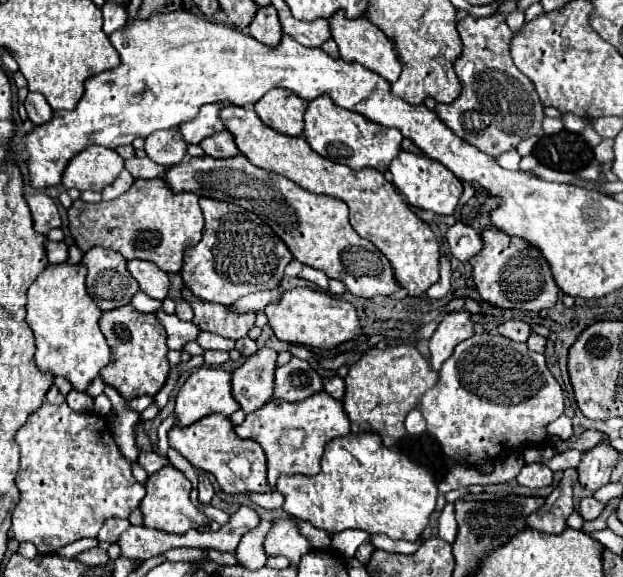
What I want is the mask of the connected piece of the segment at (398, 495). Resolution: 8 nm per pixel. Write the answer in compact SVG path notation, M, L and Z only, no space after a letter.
M362 432L348 434L342 438L334 438L322 456L322 470L316 476L280 476L276 490L284 494L284 510L298 518L306 520L312 526L326 532L342 532L342 530L364 530L368 534L386 534L392 540L408 540L416 542L422 530L428 526L430 514L436 508L438 486L434 476L424 468L414 464L408 456L398 450L386 448L378 434Z

